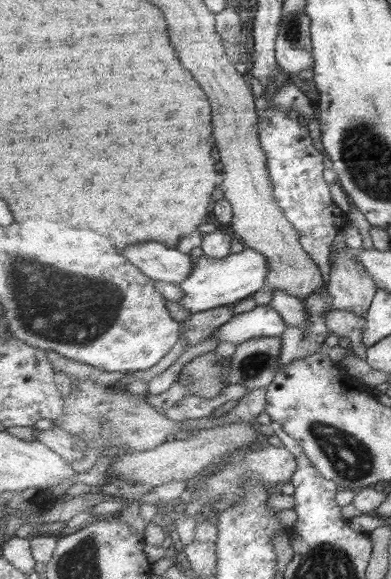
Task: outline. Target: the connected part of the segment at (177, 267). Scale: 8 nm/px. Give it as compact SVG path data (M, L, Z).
M159 242L131 245L123 253L147 277L176 284L183 283L187 275L193 273L196 260L192 254L185 254L179 248L170 248Z

